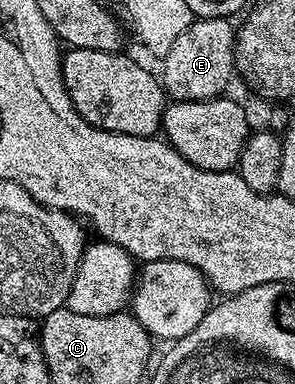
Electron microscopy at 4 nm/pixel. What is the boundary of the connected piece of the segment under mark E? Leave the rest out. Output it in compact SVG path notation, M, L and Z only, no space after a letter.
M229 18L200 19L193 23L172 41L172 49L161 60L160 82L162 90L174 101L200 101L217 99L235 78L234 69L234 36L236 27Z

